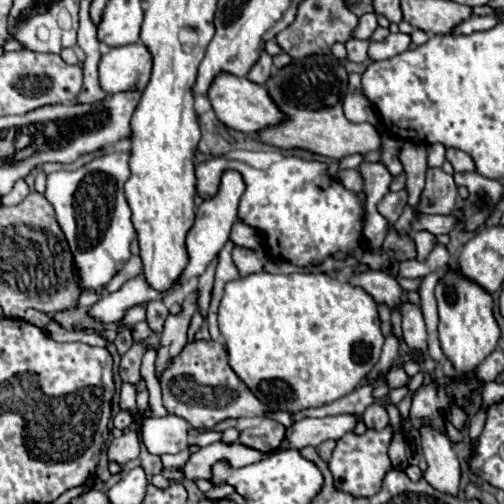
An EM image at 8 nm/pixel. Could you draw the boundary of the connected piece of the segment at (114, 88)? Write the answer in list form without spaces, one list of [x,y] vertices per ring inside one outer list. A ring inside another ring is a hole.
[[[142,43],[112,47],[102,55],[98,65],[100,87],[108,93],[122,93],[130,89],[142,91],[148,85],[152,71],[152,55]]]

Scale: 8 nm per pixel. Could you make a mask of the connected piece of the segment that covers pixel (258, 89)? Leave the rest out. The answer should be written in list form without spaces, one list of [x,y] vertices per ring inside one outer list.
[[[220,73],[220,75],[214,77],[214,81],[208,89],[208,101],[212,103],[212,109],[214,109],[216,117],[224,125],[228,125],[236,131],[242,131],[242,133],[256,133],[256,131],[260,131],[268,125],[280,123],[280,119],[284,117],[280,113],[280,109],[272,103],[264,85],[252,83],[246,77],[236,77],[232,73]]]

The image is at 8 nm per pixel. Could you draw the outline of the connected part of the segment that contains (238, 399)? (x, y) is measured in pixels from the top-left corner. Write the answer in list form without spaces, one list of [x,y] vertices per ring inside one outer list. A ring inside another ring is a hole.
[[[212,339],[188,341],[180,355],[172,359],[170,367],[162,371],[160,387],[168,413],[186,419],[194,429],[212,429],[226,419],[264,417],[270,413],[270,409],[262,405],[246,387],[246,383],[232,371],[224,347]]]

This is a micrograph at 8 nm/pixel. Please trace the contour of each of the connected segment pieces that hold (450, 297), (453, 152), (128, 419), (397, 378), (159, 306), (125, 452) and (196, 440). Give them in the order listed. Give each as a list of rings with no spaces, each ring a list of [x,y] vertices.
[[[446,269],[436,285],[436,301],[440,313],[438,337],[444,355],[450,359],[456,373],[474,373],[476,367],[496,349],[500,339],[500,327],[492,313],[492,297],[460,273]]]
[[[446,149],[446,159],[452,163],[454,171],[474,171],[472,157],[460,149]]]
[[[120,411],[116,417],[114,417],[114,427],[118,429],[128,429],[130,425],[134,423],[134,411]]]
[[[392,367],[390,371],[388,371],[388,375],[386,375],[386,379],[388,379],[388,383],[390,383],[390,389],[394,389],[394,387],[400,387],[400,385],[408,385],[408,375],[404,373],[404,369],[402,367]]]
[[[152,301],[152,303],[148,303],[146,319],[148,319],[152,331],[160,331],[160,329],[164,327],[166,317],[168,317],[168,307],[166,307],[162,301]]]
[[[134,431],[124,433],[120,439],[114,439],[108,445],[108,463],[118,463],[118,465],[126,465],[128,461],[136,459],[140,453],[140,443],[138,443],[138,435]]]
[[[193,430],[193,433],[190,435],[188,445],[199,446],[200,448],[210,445],[214,442],[220,441],[223,432],[216,432],[213,430]]]

